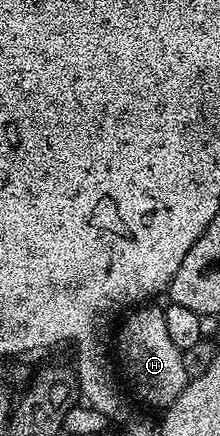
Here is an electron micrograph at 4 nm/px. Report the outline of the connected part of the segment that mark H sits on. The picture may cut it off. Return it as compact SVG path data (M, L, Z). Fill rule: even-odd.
M153 305L134 306L120 320L121 328L119 328L119 323L115 331L117 359L121 362L122 372L120 371L120 374L123 379L123 374L125 374L124 382L127 387L127 382L129 382L128 390L130 392L133 390L146 403L146 405L144 404L146 408L164 409L172 405L175 397L179 397L179 393L183 393L183 389L189 384L191 377L183 365L183 352L173 344L171 336L167 334L165 307L149 306Z

